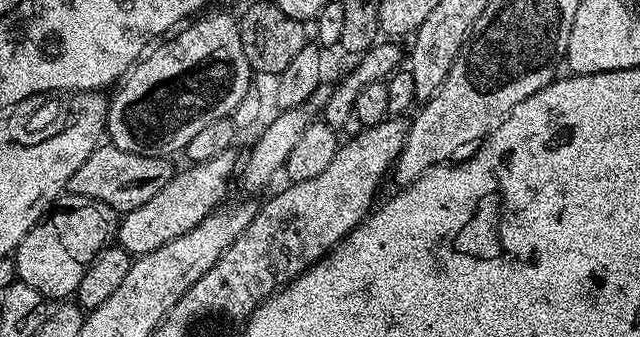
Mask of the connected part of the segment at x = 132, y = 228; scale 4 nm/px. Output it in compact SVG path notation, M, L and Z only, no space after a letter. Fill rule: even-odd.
M229 149L220 156L212 156L212 160L187 165L187 170L179 169L172 180L168 180L168 184L164 184L164 188L152 196L152 200L140 204L140 208L125 211L116 226L117 245L123 246L130 255L137 256L156 252L160 244L168 244L168 240L176 240L184 236L184 232L192 232L192 228L196 228L204 216L219 209L218 201L225 196L230 177L236 174L234 153L233 149Z

